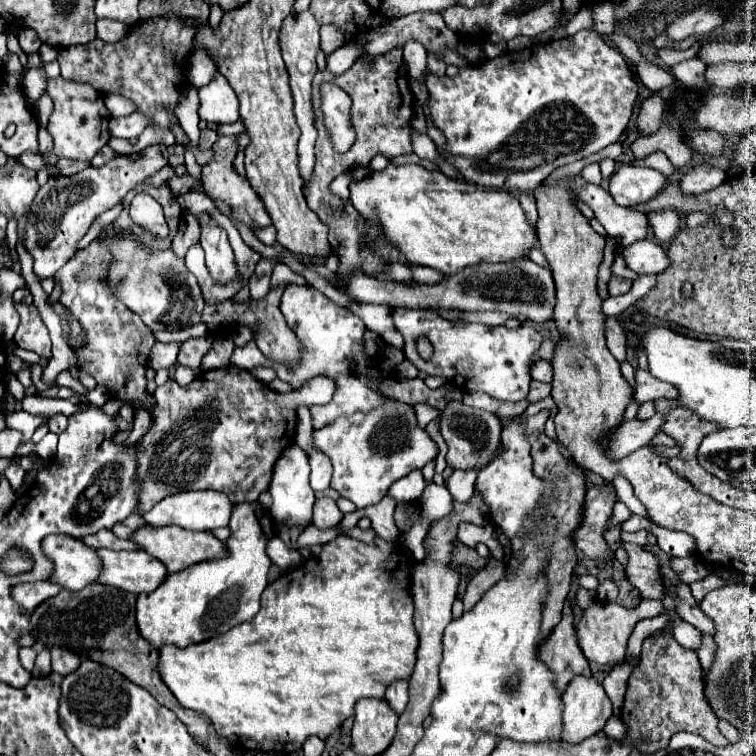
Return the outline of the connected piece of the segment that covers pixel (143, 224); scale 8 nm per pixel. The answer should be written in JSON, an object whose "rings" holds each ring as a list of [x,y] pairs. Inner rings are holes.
{"rings":[[[139,193],[135,195],[135,199],[130,204],[130,217],[143,231],[151,233],[153,239],[165,238],[169,233],[162,206],[148,194]]]}

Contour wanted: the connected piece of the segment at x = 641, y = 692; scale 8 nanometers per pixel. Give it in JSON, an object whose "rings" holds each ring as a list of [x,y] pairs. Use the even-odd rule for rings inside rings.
{"rings":[[[659,633],[659,635],[647,637],[643,641],[641,663],[639,663],[639,667],[633,671],[633,675],[629,679],[629,687],[627,687],[623,709],[621,709],[621,717],[623,717],[623,723],[627,727],[627,735],[623,739],[613,739],[613,737],[607,737],[607,739],[615,741],[615,743],[631,745],[631,747],[635,747],[641,753],[655,753],[655,751],[659,751],[659,749],[669,745],[671,735],[675,735],[677,731],[687,731],[687,733],[701,735],[703,739],[707,739],[715,747],[727,747],[729,741],[717,729],[717,721],[719,719],[713,713],[711,705],[707,703],[703,689],[705,689],[703,669],[701,669],[697,653],[679,647],[679,643],[675,643],[675,639],[671,635],[667,635],[667,633]]]}

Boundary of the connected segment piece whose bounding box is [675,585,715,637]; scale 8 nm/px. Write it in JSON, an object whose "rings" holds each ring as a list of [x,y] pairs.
{"rings":[[[681,585],[679,591],[677,591],[677,603],[675,603],[675,609],[679,613],[679,617],[687,623],[691,623],[693,627],[697,627],[701,633],[705,635],[715,635],[715,623],[709,615],[705,615],[701,609],[699,609],[699,603],[693,599],[691,591],[687,585]]]}

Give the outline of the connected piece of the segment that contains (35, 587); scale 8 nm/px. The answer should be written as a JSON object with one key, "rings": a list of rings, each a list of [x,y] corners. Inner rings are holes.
{"rings":[[[35,581],[35,583],[19,583],[11,589],[13,601],[19,603],[23,609],[33,611],[39,603],[43,603],[49,597],[55,597],[61,591],[61,587],[55,587],[55,583],[47,581]]]}

